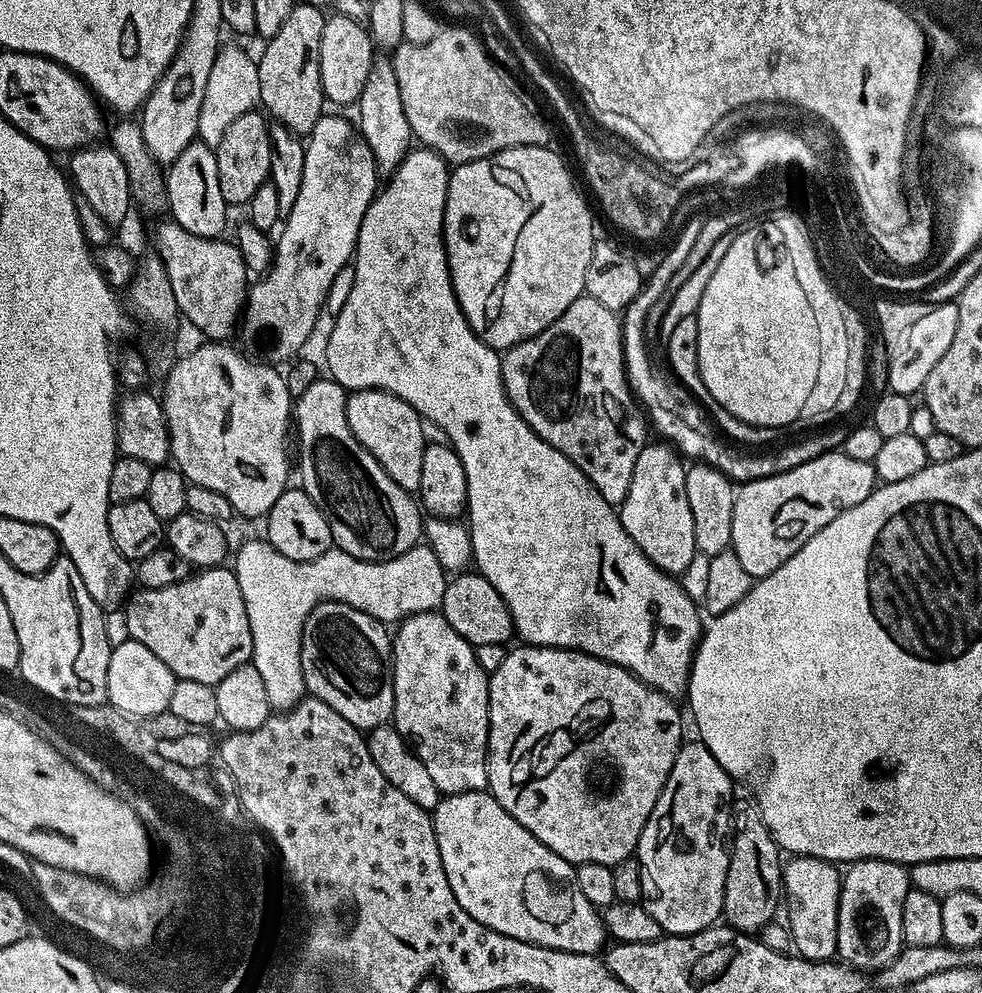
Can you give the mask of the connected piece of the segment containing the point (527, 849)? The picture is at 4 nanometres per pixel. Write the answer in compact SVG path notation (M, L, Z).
M481 790L478 792L453 792L445 795L437 802L436 809L434 807L431 809L430 815L432 817L436 841L438 842L438 854L442 858L442 870L446 870L446 878L450 882L450 890L454 890L454 898L458 898L462 910L466 910L466 914L473 916L479 924L483 924L484 927L494 930L498 934L506 934L510 938L525 940L526 942L537 944L543 948L557 948L563 952L577 952L578 954L590 956L599 953L601 949L605 947L606 933L604 931L604 921L597 908L590 902L586 902L581 888L578 887L575 867L569 864L567 860L563 860L558 854L554 854L554 850L547 848L538 838L534 838L534 834L530 834L530 830L523 828L523 826L492 797L491 792Z

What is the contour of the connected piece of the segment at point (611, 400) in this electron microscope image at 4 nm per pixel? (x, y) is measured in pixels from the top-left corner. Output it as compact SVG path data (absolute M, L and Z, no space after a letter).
M585 294L546 330L500 357L506 394L530 430L566 454L613 506L626 498L630 478L634 478L634 462L638 462L650 433L624 373L620 322L617 313Z

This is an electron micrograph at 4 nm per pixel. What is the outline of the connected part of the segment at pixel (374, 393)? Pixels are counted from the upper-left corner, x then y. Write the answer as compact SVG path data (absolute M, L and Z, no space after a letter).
M358 388L349 395L346 402L346 422L362 442L370 454L390 474L390 478L402 490L413 494L419 493L422 482L422 454L426 437L424 437L425 421L402 398L398 398L389 392L383 392L381 388Z

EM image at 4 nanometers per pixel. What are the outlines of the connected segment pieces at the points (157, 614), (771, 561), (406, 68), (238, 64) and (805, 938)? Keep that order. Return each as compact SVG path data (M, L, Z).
M231 567L206 568L190 574L174 586L140 588L129 595L123 609L131 639L142 642L146 650L154 650L166 666L181 680L206 682L216 685L238 666L249 663L252 658L252 635L250 618L246 618L246 606L238 578Z
M843 450L824 452L810 462L802 462L802 466L794 466L794 470L770 478L749 480L736 488L730 550L750 577L774 574L774 570L798 554L822 526L858 506L877 484L875 463L858 462L858 458L850 458Z
M444 26L441 27L439 34L434 38L430 38L430 42L425 44L410 44L407 42L400 43L391 53L392 66L394 74L397 75L398 87L402 96L402 109L405 111L406 120L409 122L410 130L413 137L423 147L430 148L432 151L437 152L443 160L448 161L449 165L455 166L457 164L465 164L466 162L474 162L478 158L486 158L493 156L496 152L501 152L507 148L517 148L518 146L544 146L549 143L548 141L548 124L544 121L544 116L540 113L538 105L532 101L532 96L528 92L524 92L524 88L519 79L514 77L496 63L492 57L489 56L487 49L479 35L475 31L467 32L467 27L464 26Z
M225 43L210 66L210 78L206 78L206 92L202 108L198 110L196 134L203 144L216 148L230 122L260 104L257 61L247 56L236 44Z
M792 856L782 868L782 908L788 911L786 927L790 944L796 948L795 955L805 960L831 960L836 956L838 942L838 906L840 905L840 886L842 872L833 861L819 860L813 856Z

